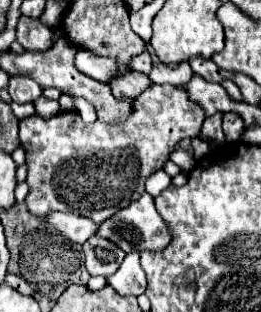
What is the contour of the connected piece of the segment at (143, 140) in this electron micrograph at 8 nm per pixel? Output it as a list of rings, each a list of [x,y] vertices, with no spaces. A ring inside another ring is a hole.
[[[151,84],[135,102],[133,114],[123,124],[105,124],[95,120],[93,124],[85,124],[79,112],[59,112],[57,116],[45,120],[39,114],[27,116],[19,120],[19,140],[25,148],[25,164],[27,164],[27,184],[29,194],[25,204],[31,214],[45,216],[47,212],[73,212],[81,214],[93,222],[103,222],[105,218],[113,216],[117,210],[129,206],[145,192],[145,180],[161,170],[175,148],[175,144],[183,138],[197,138],[201,136],[203,124],[203,110],[189,102],[189,96],[183,88],[165,84],[157,86]]]

